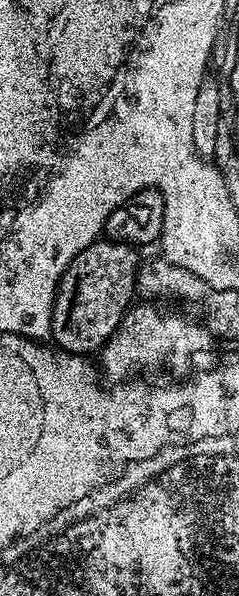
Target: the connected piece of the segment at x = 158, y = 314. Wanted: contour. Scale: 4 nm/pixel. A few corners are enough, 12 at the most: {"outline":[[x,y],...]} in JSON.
{"outline":[[135,304],[98,355],[122,384],[183,370],[209,349],[202,321]]}

